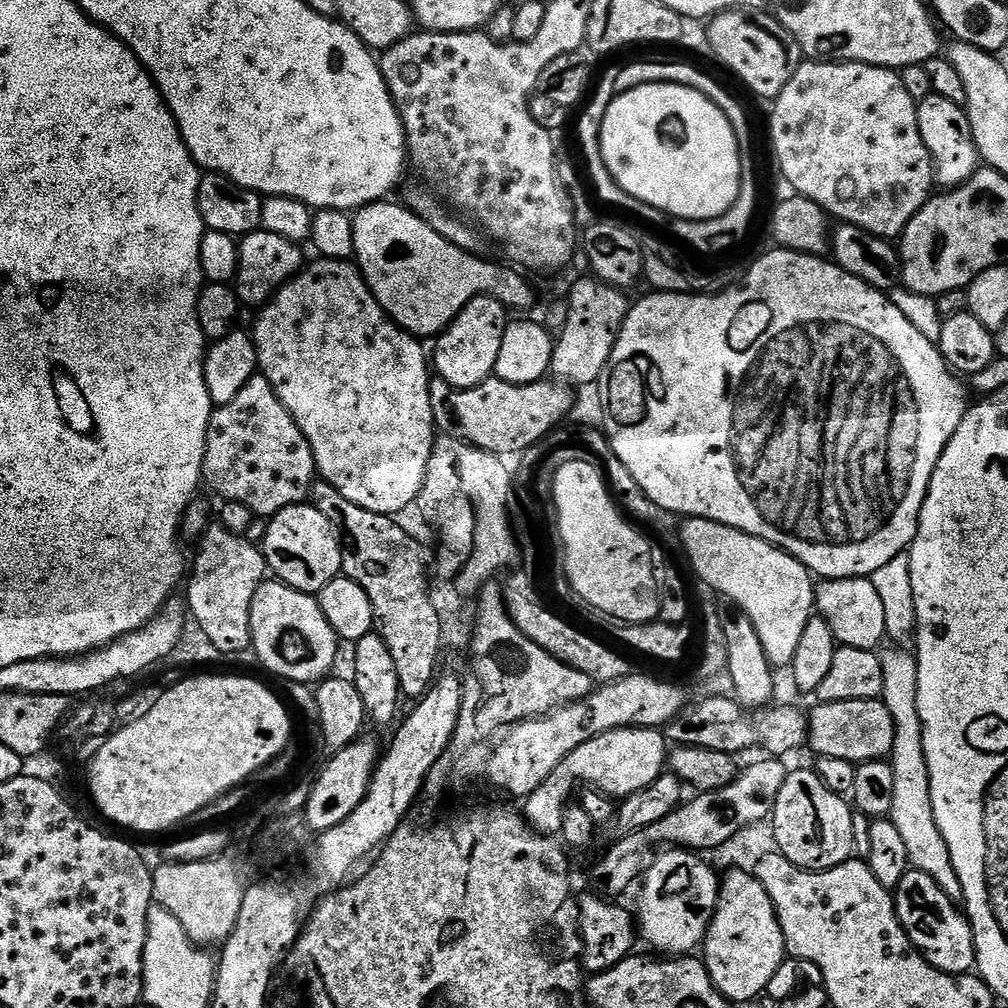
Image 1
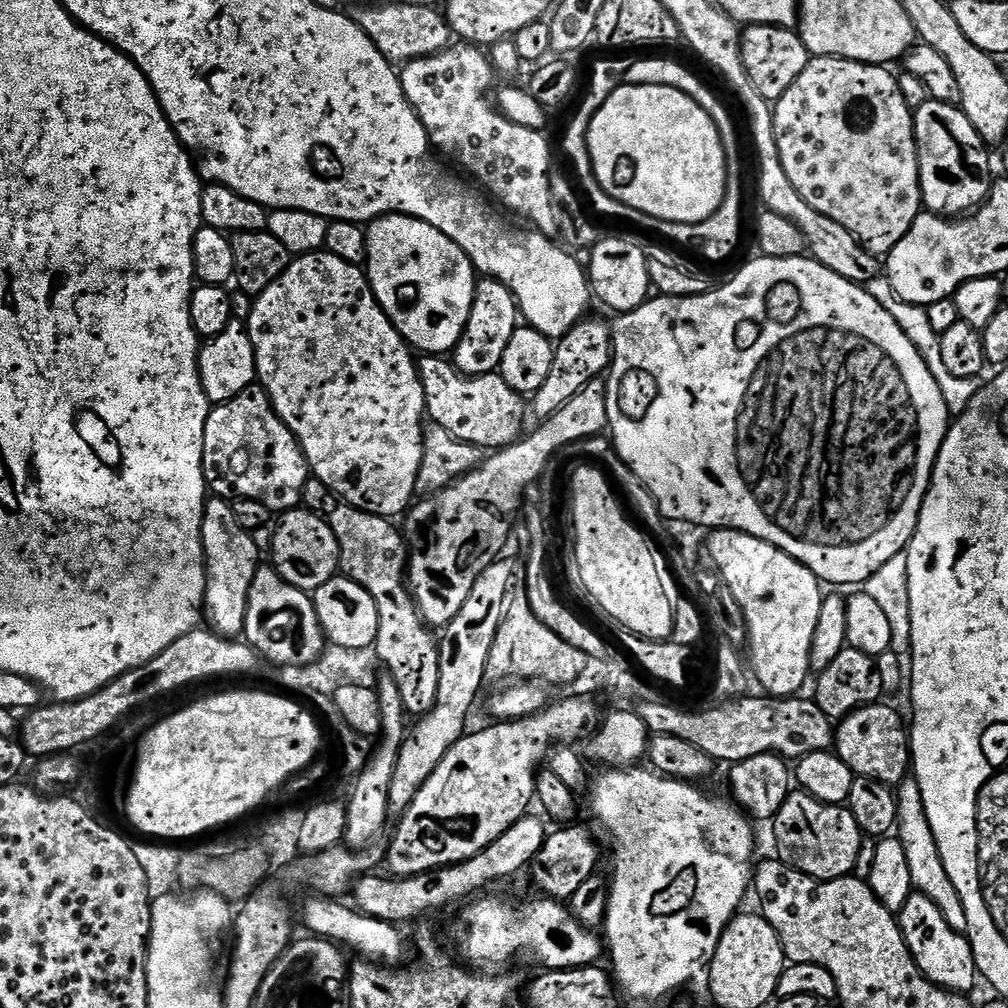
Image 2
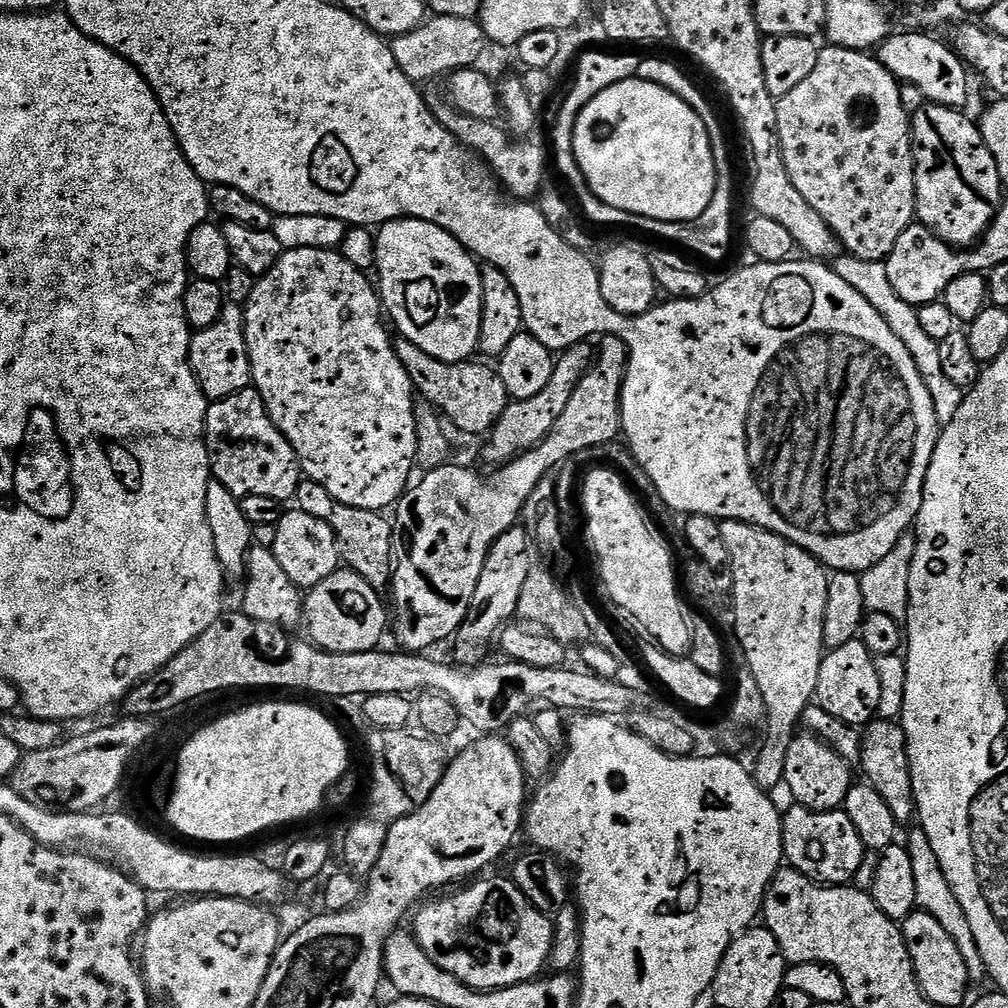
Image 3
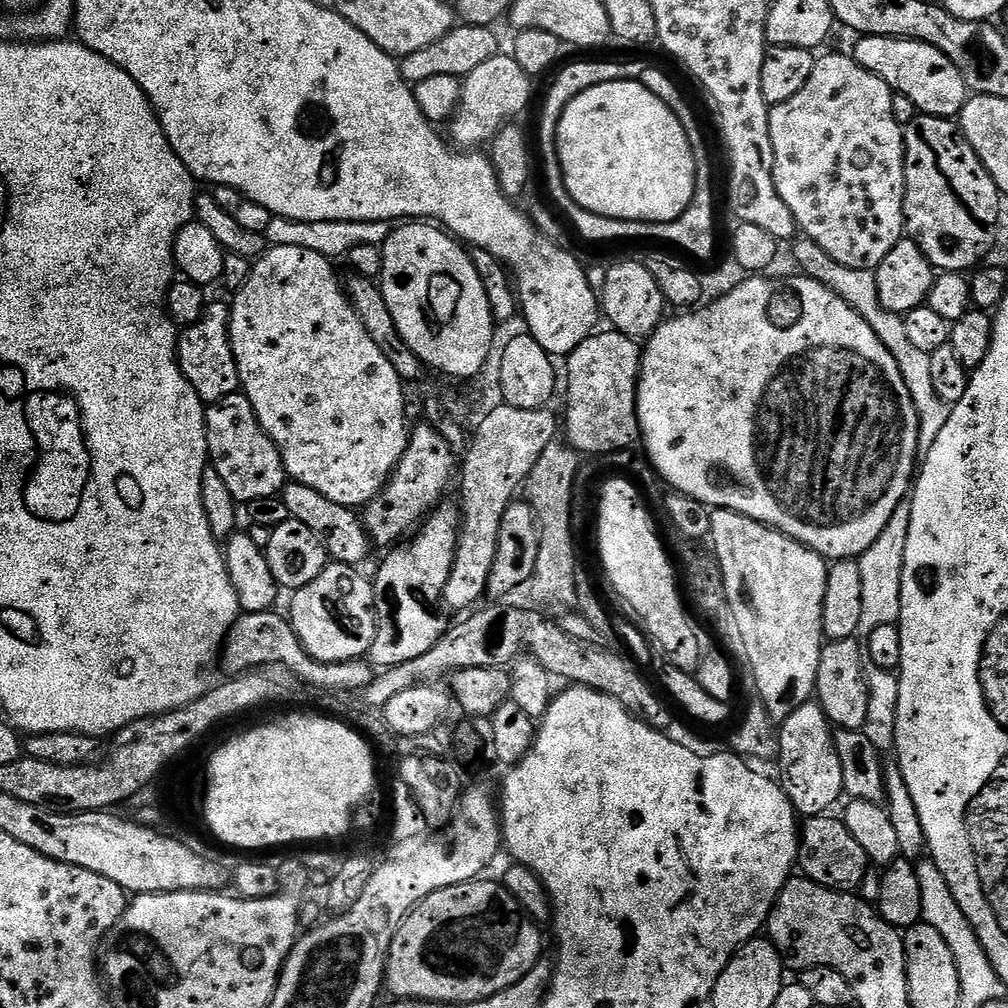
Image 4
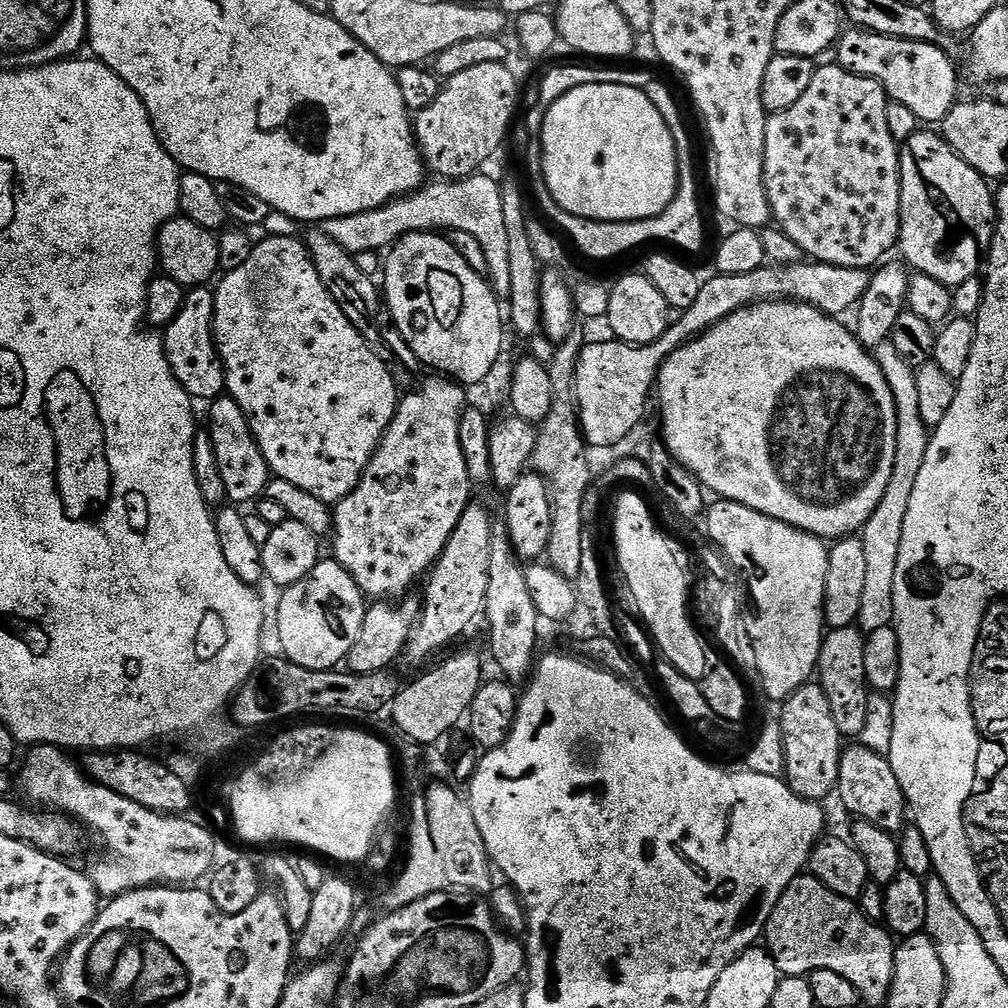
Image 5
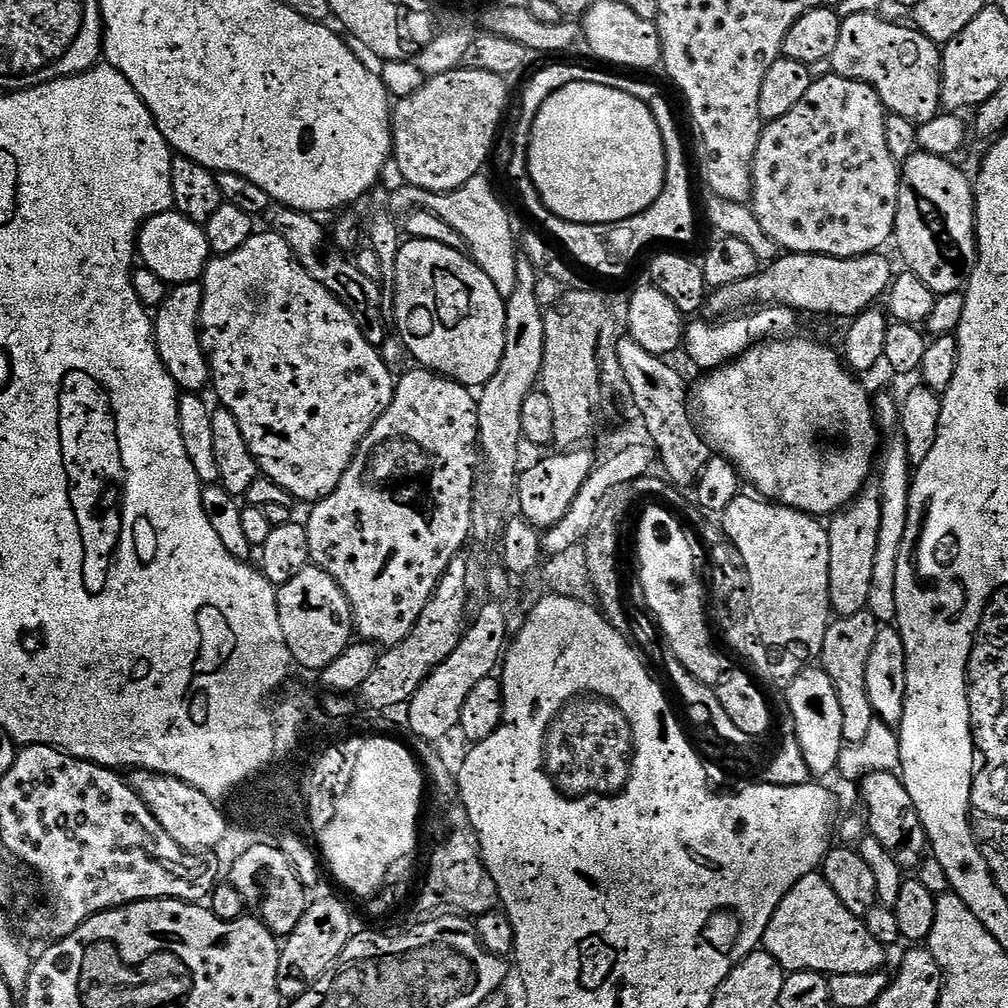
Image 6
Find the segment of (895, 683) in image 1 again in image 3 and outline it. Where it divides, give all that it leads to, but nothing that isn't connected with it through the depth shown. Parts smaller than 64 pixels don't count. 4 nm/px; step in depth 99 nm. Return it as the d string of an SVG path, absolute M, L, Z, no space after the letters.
M916 826L911 829L906 847L910 854L910 863L914 869L914 894L916 895L917 909L930 914L938 920L942 930L950 934L954 946L958 946L959 953L966 962L966 970L973 981L985 979L986 969L982 962L982 954L978 950L978 942L974 942L974 930L970 930L970 922L966 922L966 914L954 898L954 890L950 882L946 882L946 874L942 874L942 862L938 862L938 854L934 854L934 846L930 846L930 838L926 838L923 828Z

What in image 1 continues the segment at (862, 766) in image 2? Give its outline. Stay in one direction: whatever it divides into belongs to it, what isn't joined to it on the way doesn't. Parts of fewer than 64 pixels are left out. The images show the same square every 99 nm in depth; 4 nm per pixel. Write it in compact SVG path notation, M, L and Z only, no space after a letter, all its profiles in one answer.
M883 699L851 700L850 702L817 703L816 709L807 713L807 747L816 751L817 757L842 758L857 766L867 760L891 757L894 746L894 718L886 710Z

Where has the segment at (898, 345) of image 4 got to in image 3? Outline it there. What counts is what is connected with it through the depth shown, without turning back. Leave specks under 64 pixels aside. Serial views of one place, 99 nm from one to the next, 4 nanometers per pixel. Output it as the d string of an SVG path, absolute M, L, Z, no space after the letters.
M840 254L831 261L830 267L833 272L836 272L838 278L842 278L842 282L852 286L882 316L890 330L898 336L912 356L920 377L925 382L925 388L929 391L929 398L933 402L933 412L937 422L941 426L949 424L954 414L958 414L958 406L964 400L965 393L946 378L940 362L940 345L922 330L917 309L902 298L898 298L898 294L894 294L894 288L890 286L890 280L886 274L886 263L879 260L860 260L856 256Z

